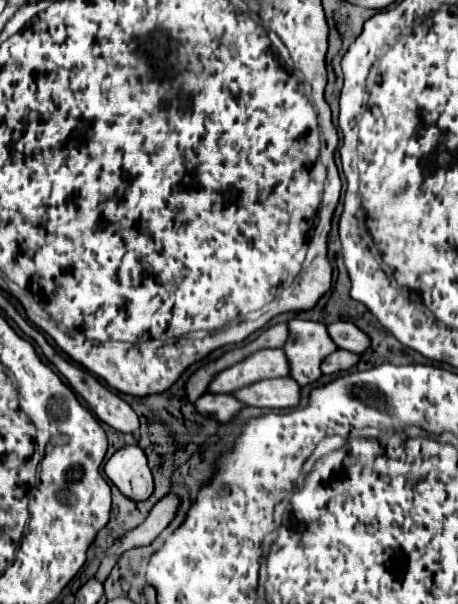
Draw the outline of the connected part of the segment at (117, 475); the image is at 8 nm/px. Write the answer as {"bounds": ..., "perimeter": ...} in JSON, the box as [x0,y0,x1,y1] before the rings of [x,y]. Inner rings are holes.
{"bounds":[104,445,154,501],"perimeter":[[[138,445],[120,447],[104,465],[110,481],[130,499],[144,501],[152,495],[154,483],[144,451]]]}

